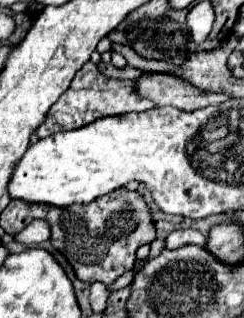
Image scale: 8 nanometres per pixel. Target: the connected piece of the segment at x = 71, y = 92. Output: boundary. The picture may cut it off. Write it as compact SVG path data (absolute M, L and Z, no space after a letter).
M88 61L84 63L84 67L76 73L76 77L72 79L72 85L68 87L68 91L52 105L52 111L48 111L46 121L36 129L36 135L40 139L56 133L56 131L66 131L66 129L80 129L100 117L108 117L108 115L122 115L122 113L130 113L130 111L148 111L156 105L152 105L152 101L140 99L134 91L134 83L132 81L122 81L122 79L108 79L104 77L98 67Z

